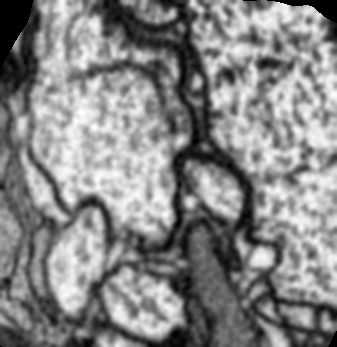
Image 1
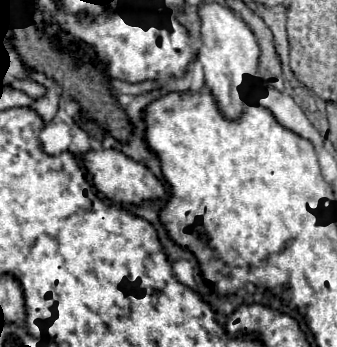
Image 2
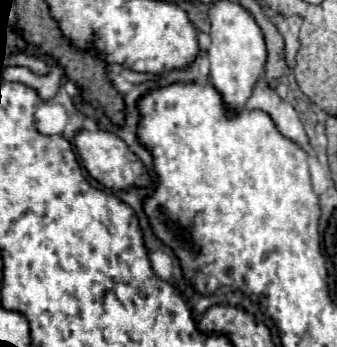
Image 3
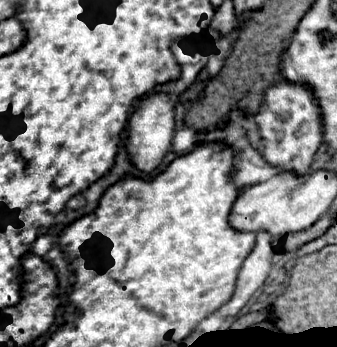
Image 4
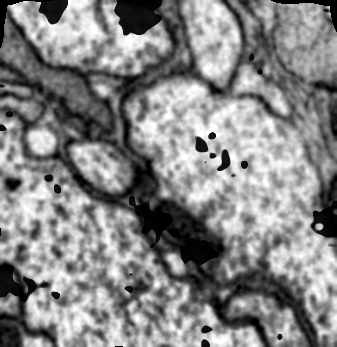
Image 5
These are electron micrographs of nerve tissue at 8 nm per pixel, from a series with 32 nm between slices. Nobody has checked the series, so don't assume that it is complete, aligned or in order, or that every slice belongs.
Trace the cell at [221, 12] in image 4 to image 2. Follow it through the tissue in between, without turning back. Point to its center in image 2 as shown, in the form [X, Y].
[36, 91]

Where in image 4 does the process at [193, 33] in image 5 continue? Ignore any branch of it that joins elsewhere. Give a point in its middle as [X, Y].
[287, 204]

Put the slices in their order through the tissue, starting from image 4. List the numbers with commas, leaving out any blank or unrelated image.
4, 1, 2, 3, 5

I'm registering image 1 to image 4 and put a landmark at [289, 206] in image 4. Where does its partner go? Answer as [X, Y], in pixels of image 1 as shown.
[72, 253]

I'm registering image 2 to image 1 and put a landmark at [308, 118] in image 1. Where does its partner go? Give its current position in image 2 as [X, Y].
[68, 282]

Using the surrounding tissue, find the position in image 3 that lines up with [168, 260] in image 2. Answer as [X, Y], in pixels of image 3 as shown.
[149, 253]

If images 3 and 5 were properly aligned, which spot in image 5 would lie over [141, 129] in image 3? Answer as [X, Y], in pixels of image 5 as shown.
[134, 134]

